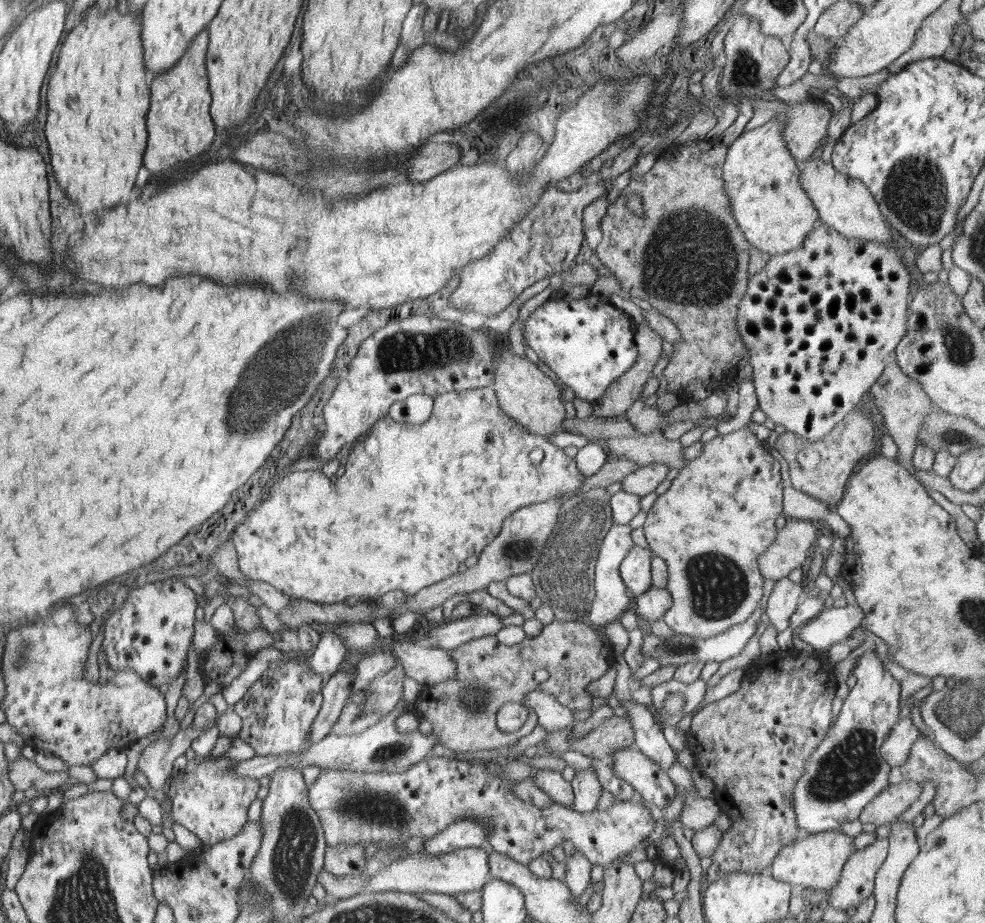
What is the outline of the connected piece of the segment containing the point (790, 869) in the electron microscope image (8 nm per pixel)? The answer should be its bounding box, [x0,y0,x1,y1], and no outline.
[769,830,856,891]

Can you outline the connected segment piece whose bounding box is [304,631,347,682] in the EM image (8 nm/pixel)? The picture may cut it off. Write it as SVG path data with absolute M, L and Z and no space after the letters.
M331 631L320 632L319 643L305 656L305 663L325 682L337 673L346 656L345 644Z

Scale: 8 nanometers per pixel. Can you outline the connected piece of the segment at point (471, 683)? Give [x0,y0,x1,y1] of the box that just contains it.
[417,621,614,753]

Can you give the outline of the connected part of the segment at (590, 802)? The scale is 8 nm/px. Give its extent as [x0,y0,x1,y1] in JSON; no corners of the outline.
[570,767,603,813]

